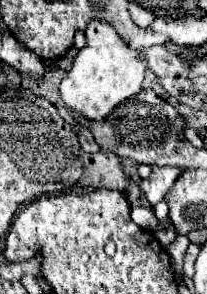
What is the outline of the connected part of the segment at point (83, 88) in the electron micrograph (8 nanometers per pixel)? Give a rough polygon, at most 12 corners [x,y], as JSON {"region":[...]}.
{"region":[[89,21],[59,93],[105,121],[141,91],[145,61],[111,25]]}

